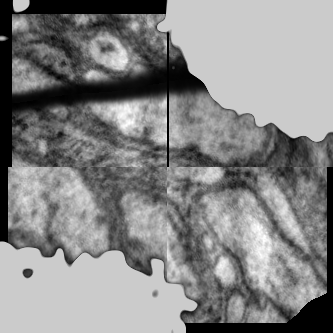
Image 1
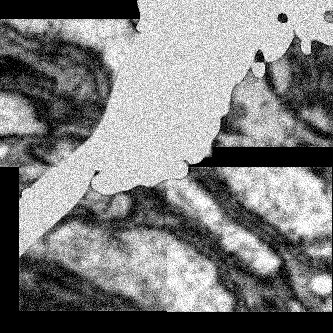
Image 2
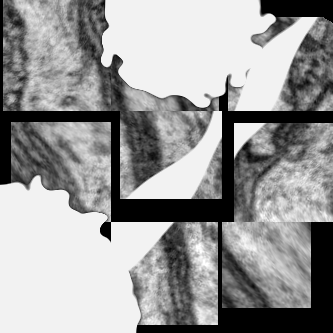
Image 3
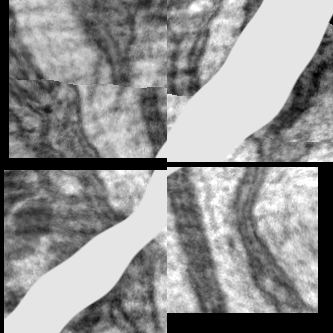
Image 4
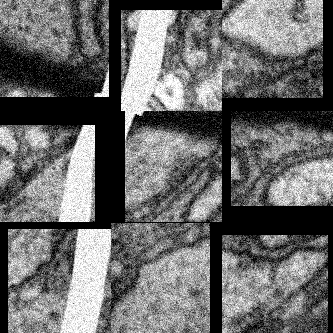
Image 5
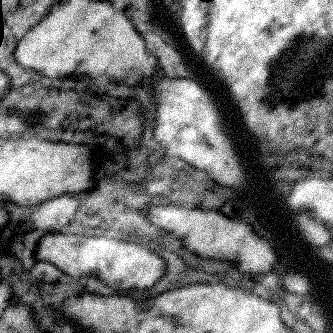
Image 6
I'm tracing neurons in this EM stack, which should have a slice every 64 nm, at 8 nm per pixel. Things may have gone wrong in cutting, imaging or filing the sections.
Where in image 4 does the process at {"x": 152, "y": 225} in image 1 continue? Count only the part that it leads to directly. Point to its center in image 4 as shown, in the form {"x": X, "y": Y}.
{"x": 223, "y": 45}

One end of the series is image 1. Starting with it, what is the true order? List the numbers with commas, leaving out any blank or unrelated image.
1, 5, 6, 2, 3, 4

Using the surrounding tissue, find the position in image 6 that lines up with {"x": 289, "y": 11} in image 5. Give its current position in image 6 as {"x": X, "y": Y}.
{"x": 94, "y": 28}

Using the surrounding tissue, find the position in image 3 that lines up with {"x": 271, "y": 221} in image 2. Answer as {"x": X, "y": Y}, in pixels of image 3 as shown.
{"x": 170, "y": 287}

